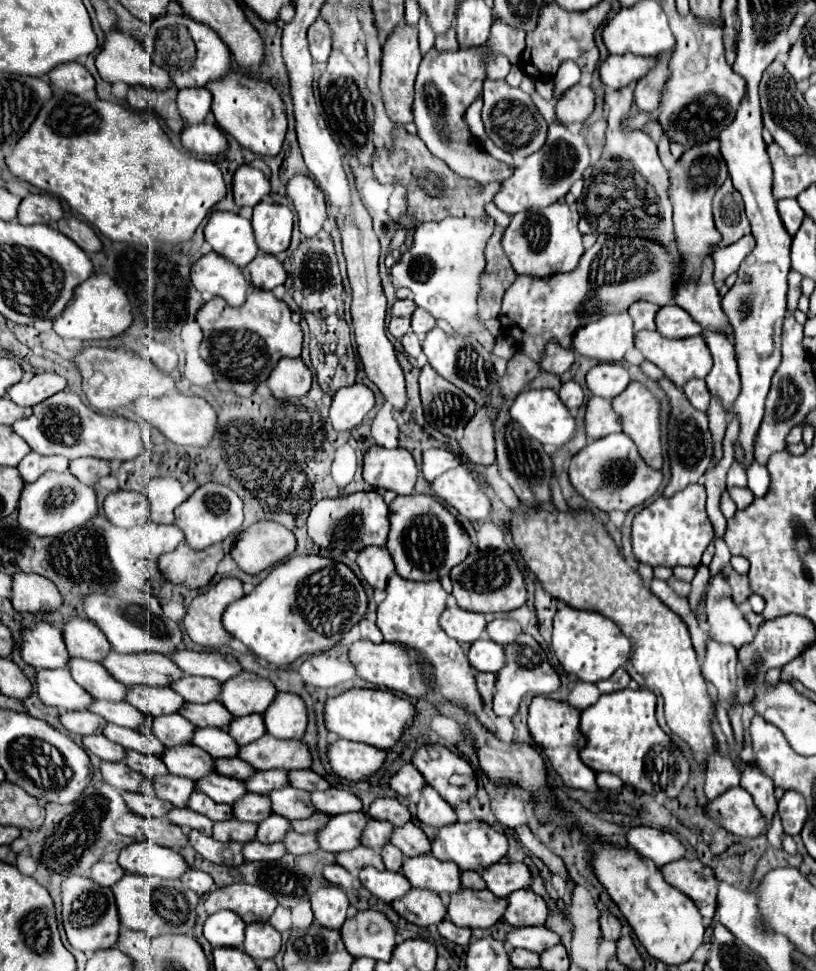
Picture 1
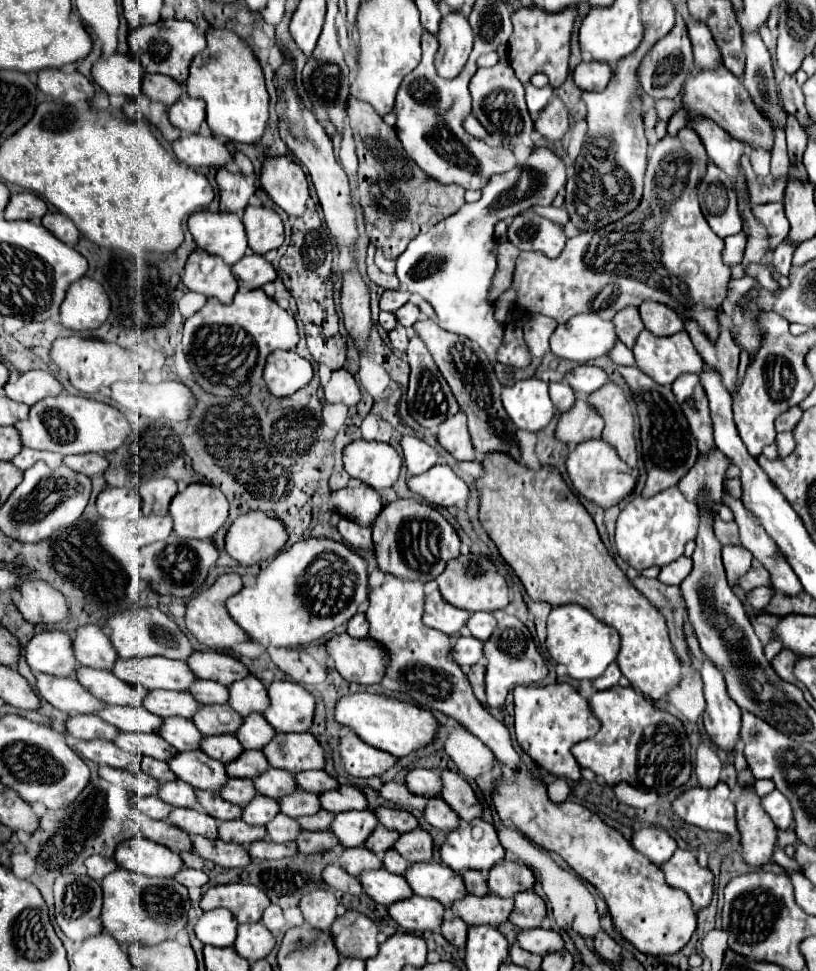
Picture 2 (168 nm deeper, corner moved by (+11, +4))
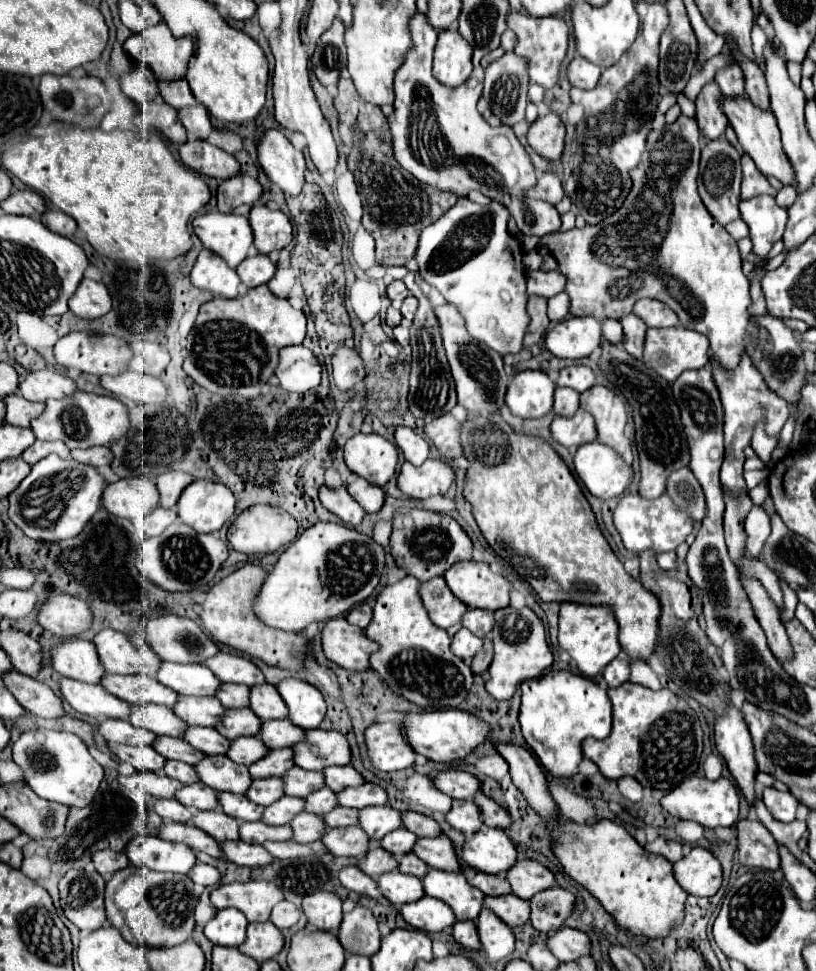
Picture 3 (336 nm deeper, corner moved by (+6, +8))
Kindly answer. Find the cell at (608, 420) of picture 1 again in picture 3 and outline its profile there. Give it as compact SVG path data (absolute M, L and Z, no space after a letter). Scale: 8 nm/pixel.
M578 409L572 417L554 417L550 431L554 441L564 447L580 447L596 441L594 417L582 409Z

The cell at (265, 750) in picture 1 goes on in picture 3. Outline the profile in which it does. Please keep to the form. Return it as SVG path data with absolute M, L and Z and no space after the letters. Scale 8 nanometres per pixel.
M312 729L306 731L306 741L292 747L296 765L302 769L322 771L332 765L350 765L350 745L338 731Z

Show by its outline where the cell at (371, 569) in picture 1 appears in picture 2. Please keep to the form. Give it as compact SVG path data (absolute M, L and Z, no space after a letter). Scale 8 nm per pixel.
M341 517L337 531L343 535L343 539L357 551L373 551L373 539L371 539L371 529L365 527L361 529L359 525L353 525L353 521L345 521L345 517Z

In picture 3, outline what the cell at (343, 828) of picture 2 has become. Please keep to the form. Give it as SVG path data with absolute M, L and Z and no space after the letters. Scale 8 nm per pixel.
M390 805L384 807L368 807L360 811L360 827L374 839L382 839L386 833L402 827L400 811Z

